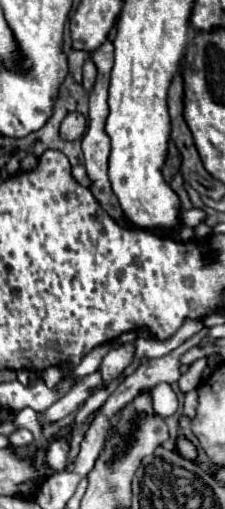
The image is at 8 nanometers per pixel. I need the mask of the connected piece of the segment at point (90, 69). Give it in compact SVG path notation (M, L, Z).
M89 58L89 60L85 62L85 66L83 66L83 88L85 88L87 92L93 88L95 78L97 78L97 66L95 66L95 62Z

